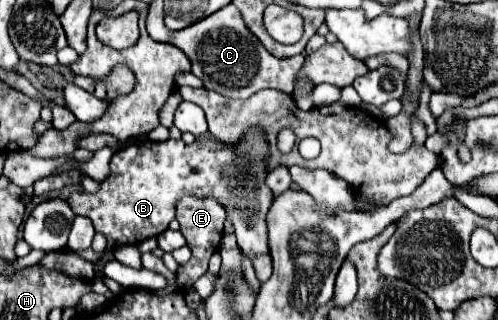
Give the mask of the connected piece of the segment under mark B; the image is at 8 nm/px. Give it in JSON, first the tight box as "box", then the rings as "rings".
{"box":[67,132,273,262],"rings":[[[251,132],[235,148],[213,140],[195,140],[193,144],[185,144],[183,140],[145,140],[113,154],[111,174],[99,182],[97,194],[71,194],[67,202],[75,214],[91,218],[95,230],[105,234],[109,246],[103,260],[109,260],[113,250],[121,244],[139,244],[165,232],[175,218],[175,202],[181,196],[211,196],[227,210],[235,226],[237,244],[253,262],[259,254],[269,254],[265,216],[271,208],[273,194],[265,186],[265,158],[267,142],[259,132]]]}

